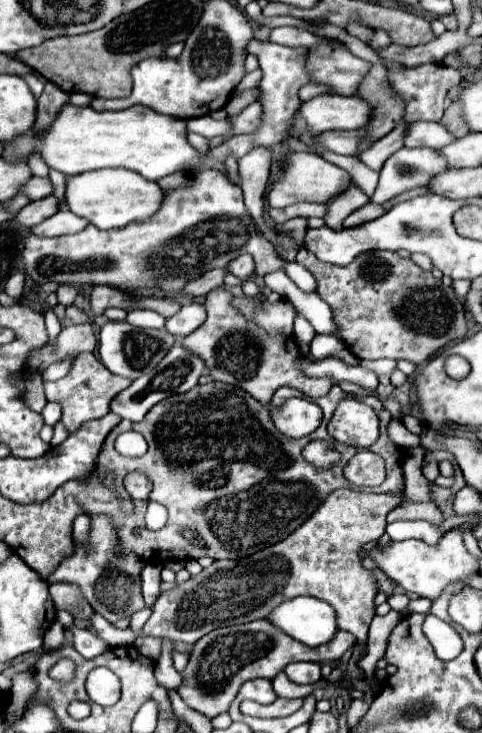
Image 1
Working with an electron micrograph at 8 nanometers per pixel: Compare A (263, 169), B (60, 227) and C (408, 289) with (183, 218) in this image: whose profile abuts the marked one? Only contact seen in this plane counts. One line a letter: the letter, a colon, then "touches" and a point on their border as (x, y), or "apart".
A: touches (253, 218)
B: touches (59, 235)
C: touches (308, 272)

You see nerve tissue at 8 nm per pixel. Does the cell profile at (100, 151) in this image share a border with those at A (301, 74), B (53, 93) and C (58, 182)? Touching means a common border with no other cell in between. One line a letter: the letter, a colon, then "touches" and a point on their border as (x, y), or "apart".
A: touches (215, 158)
B: touches (53, 120)
C: touches (59, 171)

